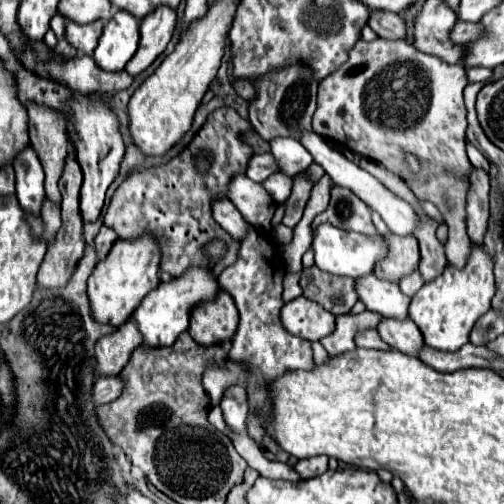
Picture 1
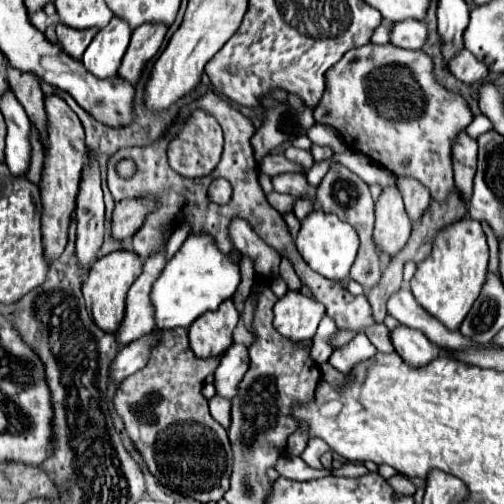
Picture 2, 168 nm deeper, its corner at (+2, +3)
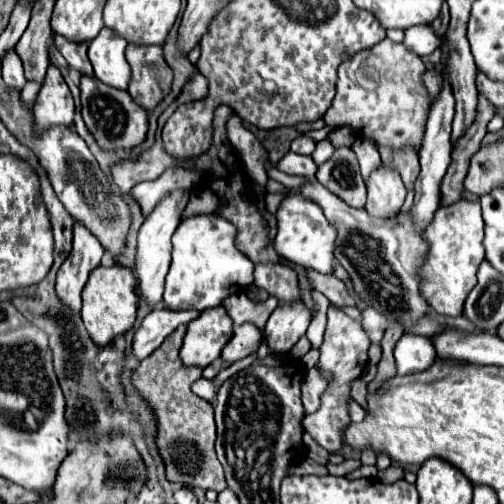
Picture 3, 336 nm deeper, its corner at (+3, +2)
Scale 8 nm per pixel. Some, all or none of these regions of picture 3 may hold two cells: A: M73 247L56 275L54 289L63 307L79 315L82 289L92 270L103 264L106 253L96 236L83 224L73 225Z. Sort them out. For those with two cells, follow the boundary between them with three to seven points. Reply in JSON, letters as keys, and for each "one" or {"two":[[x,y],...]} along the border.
{"A":"one"}

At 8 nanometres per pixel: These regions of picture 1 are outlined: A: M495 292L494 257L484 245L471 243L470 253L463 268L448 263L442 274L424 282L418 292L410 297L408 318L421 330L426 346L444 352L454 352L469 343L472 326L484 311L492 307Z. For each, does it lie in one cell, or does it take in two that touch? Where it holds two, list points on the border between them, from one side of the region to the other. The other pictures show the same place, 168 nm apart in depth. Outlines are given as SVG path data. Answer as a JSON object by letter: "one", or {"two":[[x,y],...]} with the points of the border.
{"A":"one"}

